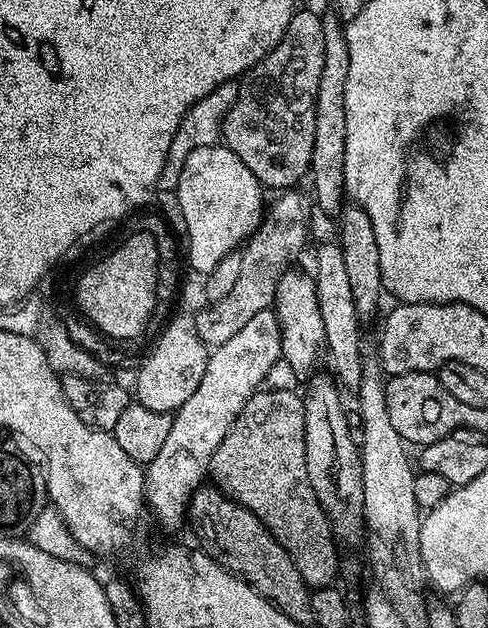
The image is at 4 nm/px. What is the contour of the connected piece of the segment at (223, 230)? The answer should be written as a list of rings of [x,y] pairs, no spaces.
[[[200,147],[187,156],[175,198],[189,234],[189,263],[195,270],[207,273],[215,269],[223,256],[238,250],[256,231],[263,218],[261,194],[263,188],[255,173],[251,173],[229,147]]]

